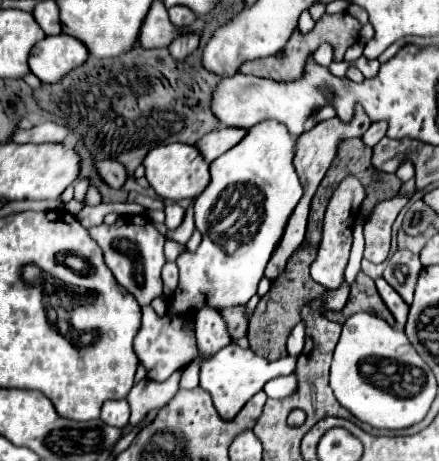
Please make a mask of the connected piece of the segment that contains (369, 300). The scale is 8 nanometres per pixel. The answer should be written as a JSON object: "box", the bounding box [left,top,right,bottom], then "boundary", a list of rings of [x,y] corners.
{"box":[323,272,395,326],"boundary":[[[359,272],[355,284],[351,286],[349,302],[343,306],[343,310],[339,310],[339,312],[327,310],[323,316],[327,320],[335,320],[335,322],[343,324],[355,312],[371,312],[371,314],[375,314],[379,318],[385,318],[391,326],[395,326],[395,318],[389,312],[389,308],[385,306],[385,302],[381,300],[381,296],[377,294],[375,282],[369,276],[365,276],[363,272]]]}

